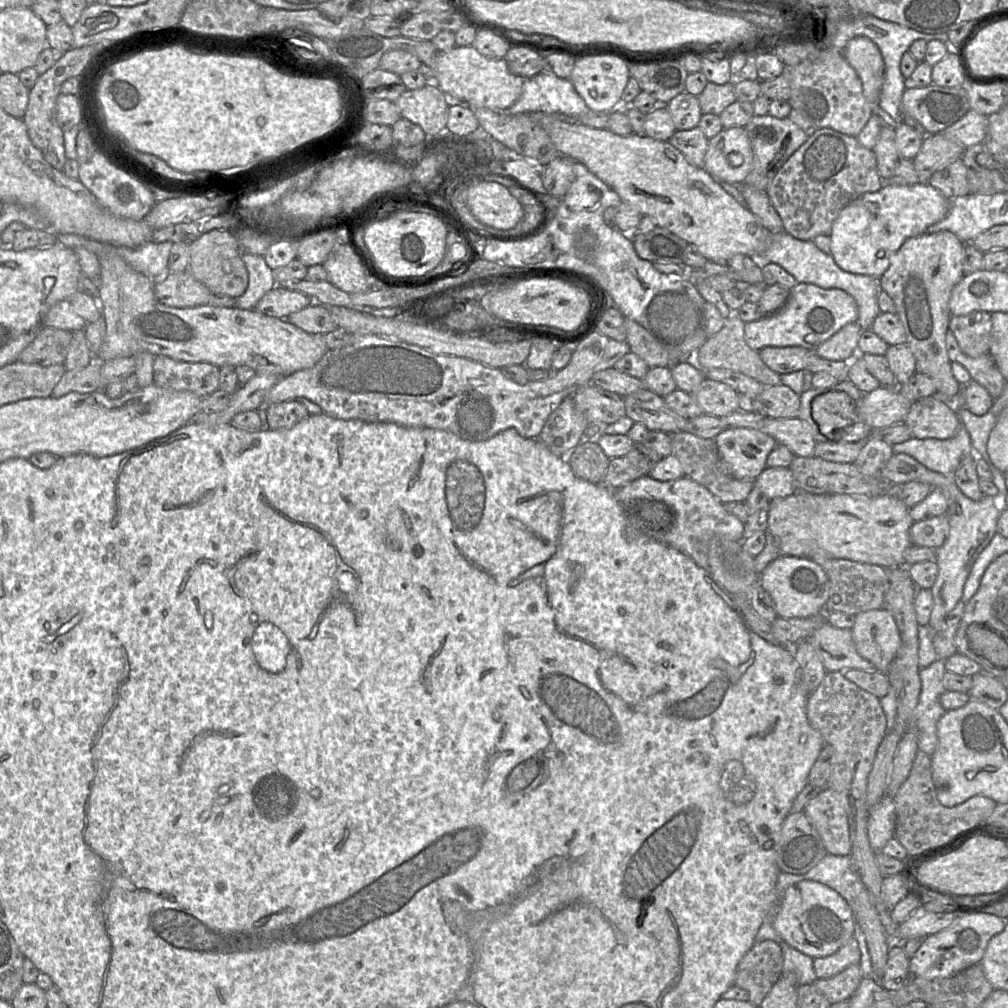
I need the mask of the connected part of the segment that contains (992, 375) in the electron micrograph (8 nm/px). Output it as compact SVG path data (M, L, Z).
M950 329L946 333L946 349L951 363L957 362L965 367L970 373L972 381L984 387L994 400L1001 396L1007 381L998 370L990 354L977 358L964 354Z

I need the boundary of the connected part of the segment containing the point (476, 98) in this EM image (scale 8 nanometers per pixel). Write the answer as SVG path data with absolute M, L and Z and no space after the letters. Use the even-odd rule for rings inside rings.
M454 46L448 51L441 51L435 65L429 69L429 80L433 81L452 102L468 102L468 106L479 106L491 110L507 110L522 93L525 79L510 71L504 58L491 59L479 53L471 46Z

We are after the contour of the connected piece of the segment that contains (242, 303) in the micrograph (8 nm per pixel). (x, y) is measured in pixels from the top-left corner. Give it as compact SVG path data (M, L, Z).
M242 253L242 260L248 272L246 291L236 298L236 308L254 309L258 301L276 286L273 270L261 255Z

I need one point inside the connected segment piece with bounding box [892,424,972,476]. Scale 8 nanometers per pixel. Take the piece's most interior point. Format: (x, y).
(944, 456)

